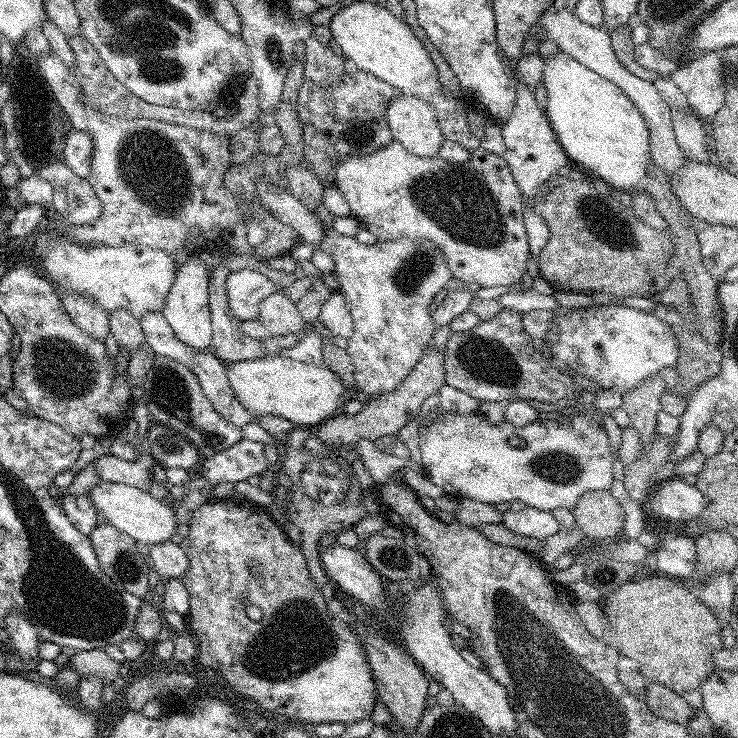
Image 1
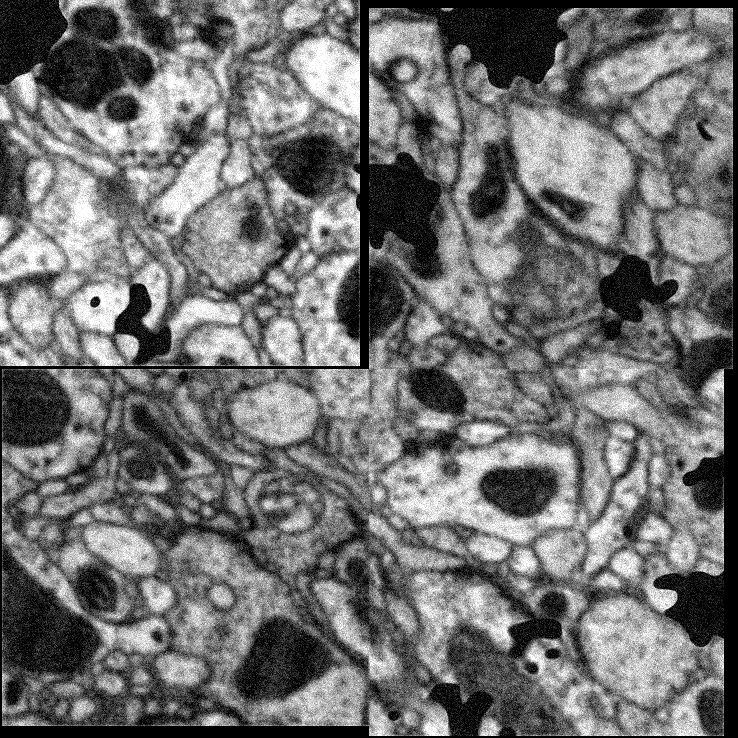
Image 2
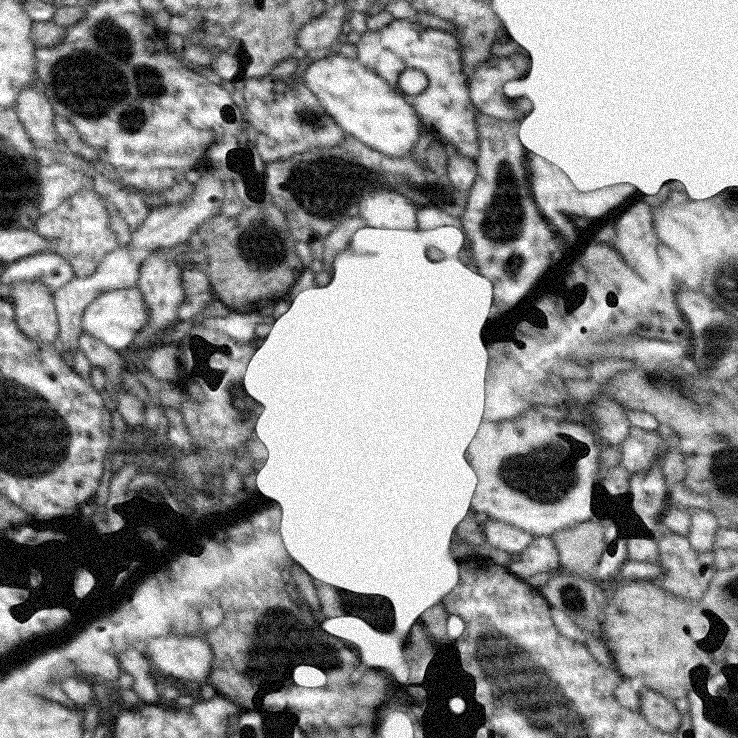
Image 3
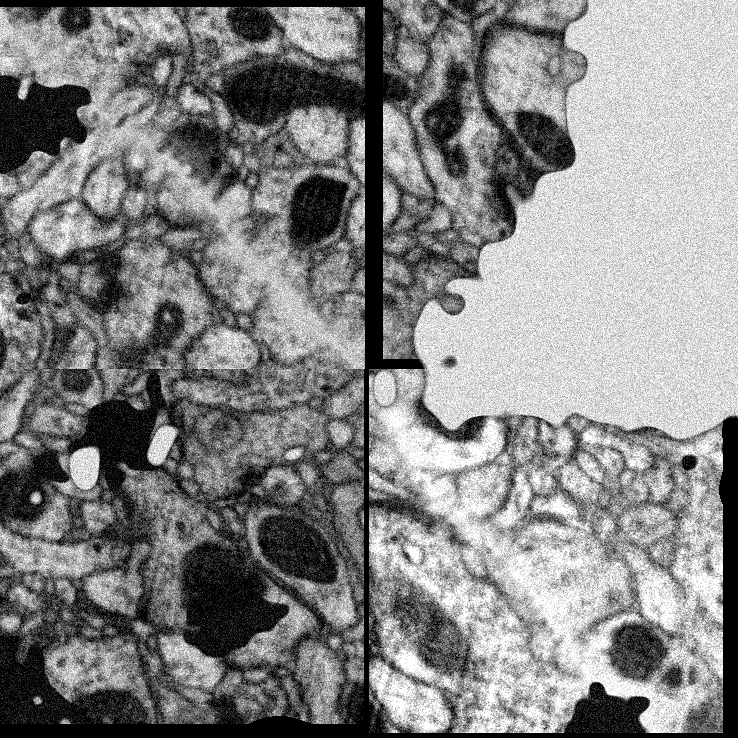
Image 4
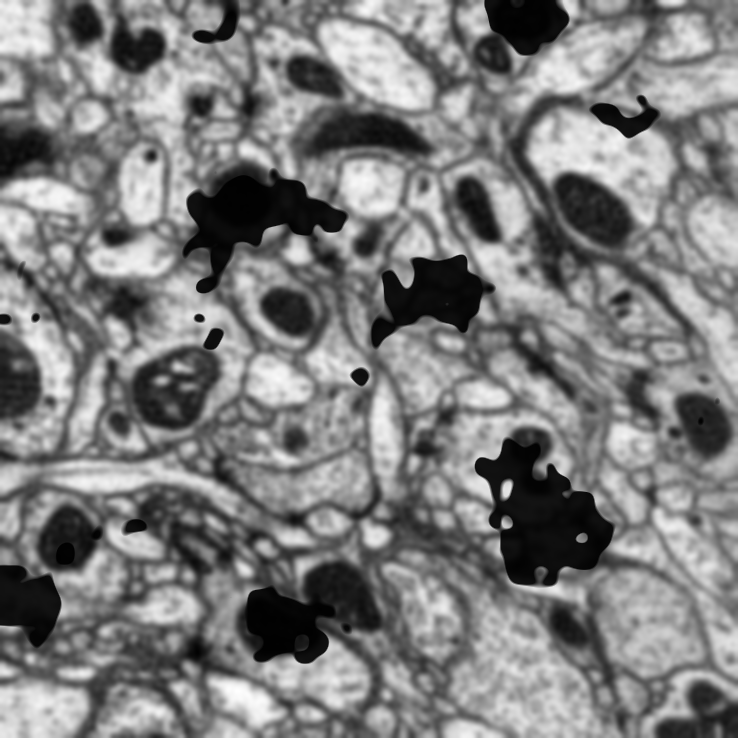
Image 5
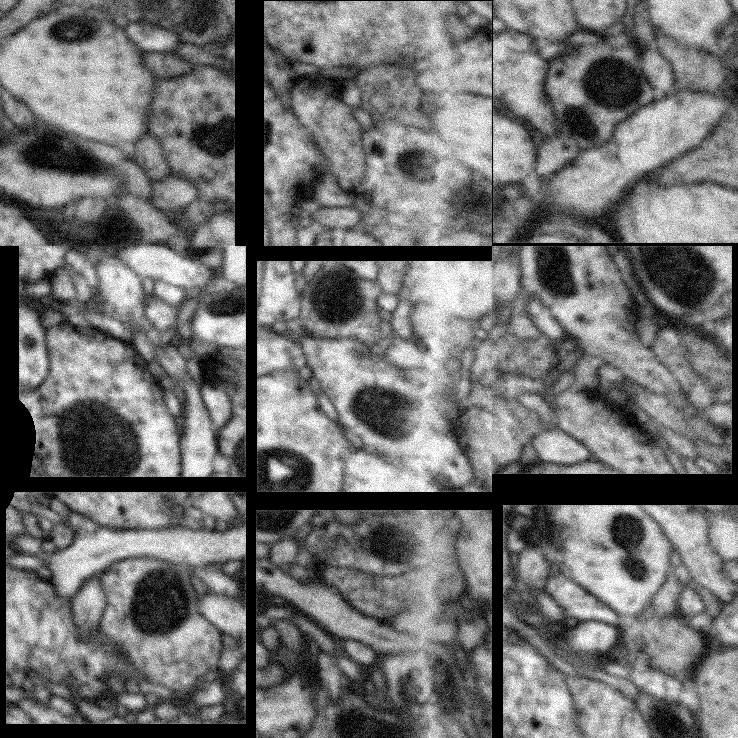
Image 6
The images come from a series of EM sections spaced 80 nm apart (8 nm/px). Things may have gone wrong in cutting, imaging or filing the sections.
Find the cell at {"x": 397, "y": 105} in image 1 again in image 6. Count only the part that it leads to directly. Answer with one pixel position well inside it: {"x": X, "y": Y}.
{"x": 466, "y": 279}

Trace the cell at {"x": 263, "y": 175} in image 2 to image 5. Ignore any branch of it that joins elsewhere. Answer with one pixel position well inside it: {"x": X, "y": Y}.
{"x": 364, "y": 129}

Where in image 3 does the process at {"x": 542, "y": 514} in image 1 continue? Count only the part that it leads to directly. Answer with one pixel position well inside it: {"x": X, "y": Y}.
{"x": 501, "y": 535}

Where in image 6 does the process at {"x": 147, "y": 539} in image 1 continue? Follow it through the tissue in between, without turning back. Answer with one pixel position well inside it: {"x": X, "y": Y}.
{"x": 228, "y": 615}

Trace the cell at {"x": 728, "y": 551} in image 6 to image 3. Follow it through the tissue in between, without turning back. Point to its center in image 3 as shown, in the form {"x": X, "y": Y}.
{"x": 640, "y": 450}

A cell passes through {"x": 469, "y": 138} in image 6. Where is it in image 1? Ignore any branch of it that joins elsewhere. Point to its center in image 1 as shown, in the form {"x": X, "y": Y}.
{"x": 369, "y": 34}

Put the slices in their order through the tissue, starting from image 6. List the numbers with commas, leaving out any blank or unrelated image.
6, 5, 4, 3, 2, 1

